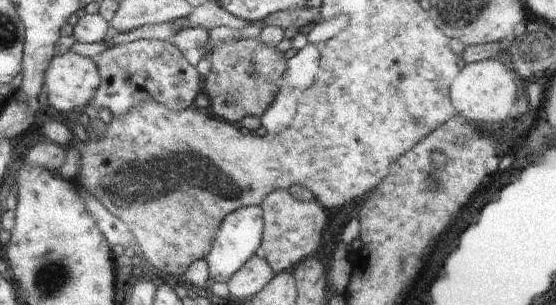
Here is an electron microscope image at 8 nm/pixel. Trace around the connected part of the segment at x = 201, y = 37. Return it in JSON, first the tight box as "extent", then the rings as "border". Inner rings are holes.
{"extent":[170,28,210,67],"border":[[[206,28],[181,29],[172,36],[170,43],[173,43],[189,59],[190,63],[196,67],[202,59],[210,53],[210,33]]]}

